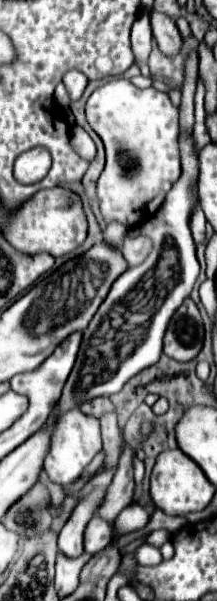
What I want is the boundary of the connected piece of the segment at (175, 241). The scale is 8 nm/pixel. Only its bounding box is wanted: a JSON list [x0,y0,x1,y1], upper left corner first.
[58,135,200,415]

